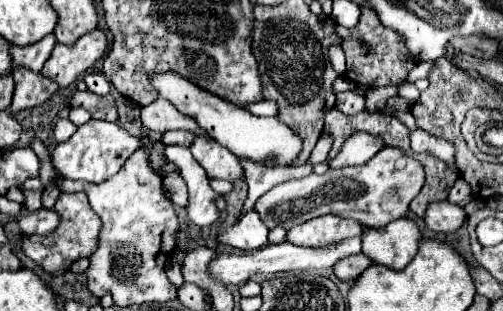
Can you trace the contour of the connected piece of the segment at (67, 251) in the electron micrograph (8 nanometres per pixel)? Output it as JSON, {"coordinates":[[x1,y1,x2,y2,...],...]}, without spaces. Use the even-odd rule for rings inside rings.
{"coordinates":[[61,192,54,209,60,213,62,223,58,225,56,231,52,231,50,235,24,235,22,237,22,249,24,253,34,259,44,271,60,275,66,269,70,269,70,265,80,259,80,257,90,257,94,253,94,249,98,249,98,239,100,239,100,229,102,229,102,221,100,217,94,213,94,209,90,207,88,198,84,192,66,193]]}

